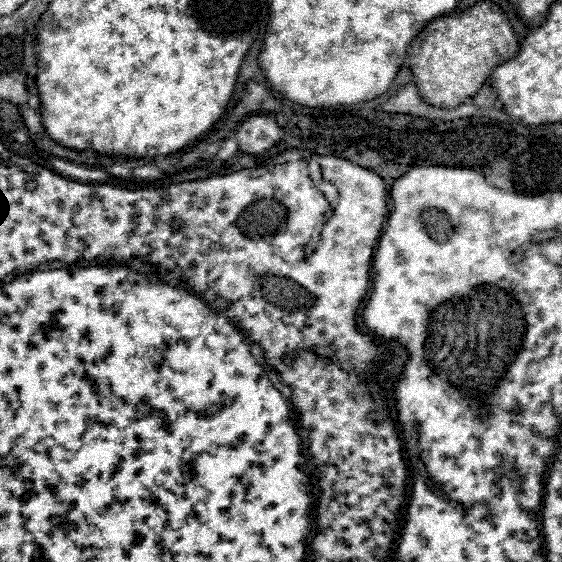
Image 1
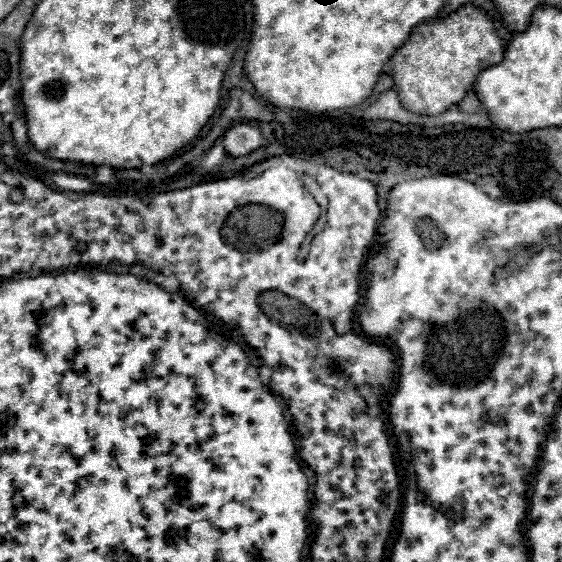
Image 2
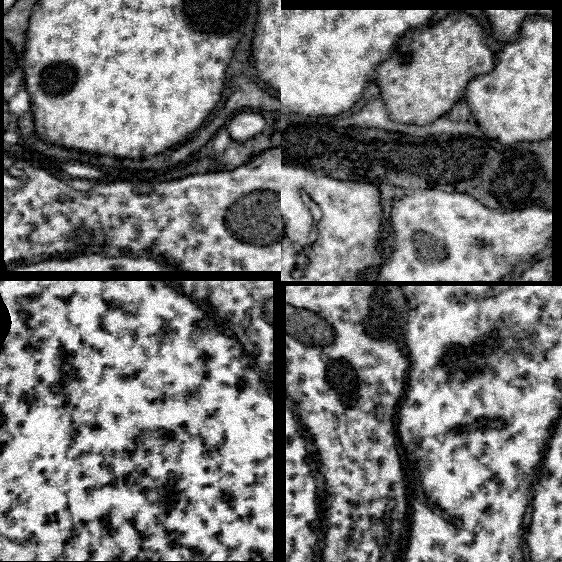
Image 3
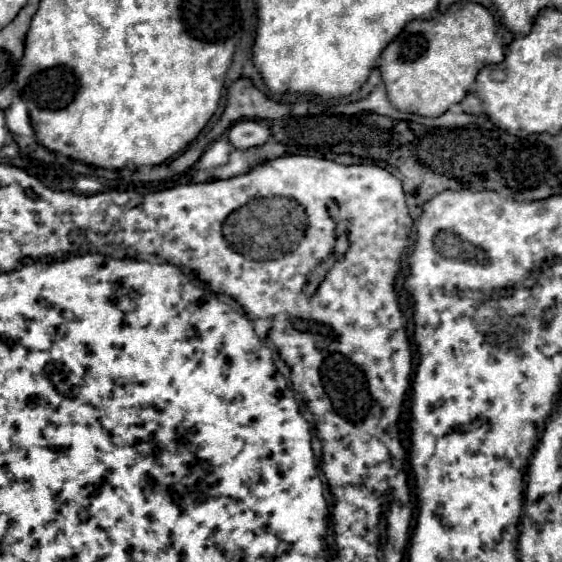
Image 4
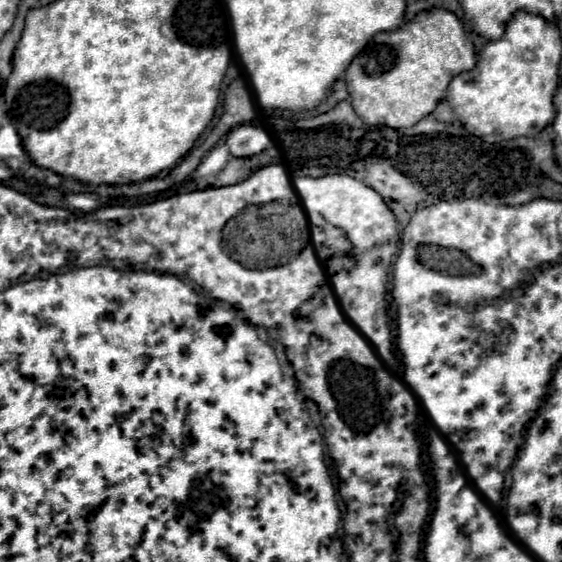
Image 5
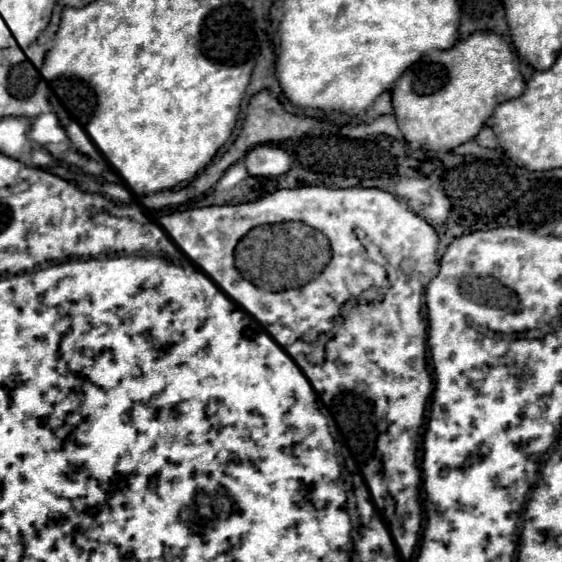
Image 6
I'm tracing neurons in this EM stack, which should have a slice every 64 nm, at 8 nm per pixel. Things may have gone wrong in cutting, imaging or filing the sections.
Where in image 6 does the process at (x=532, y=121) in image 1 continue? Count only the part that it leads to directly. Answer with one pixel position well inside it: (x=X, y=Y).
(x=552, y=126)

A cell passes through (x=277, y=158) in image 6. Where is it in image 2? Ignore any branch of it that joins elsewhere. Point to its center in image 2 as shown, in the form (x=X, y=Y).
(x=242, y=139)

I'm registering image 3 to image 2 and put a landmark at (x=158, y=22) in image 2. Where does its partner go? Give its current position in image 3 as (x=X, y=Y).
(x=162, y=11)

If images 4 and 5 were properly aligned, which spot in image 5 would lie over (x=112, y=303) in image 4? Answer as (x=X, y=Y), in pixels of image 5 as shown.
(x=109, y=319)

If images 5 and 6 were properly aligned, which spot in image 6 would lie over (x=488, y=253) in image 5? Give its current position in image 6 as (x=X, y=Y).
(x=519, y=281)

